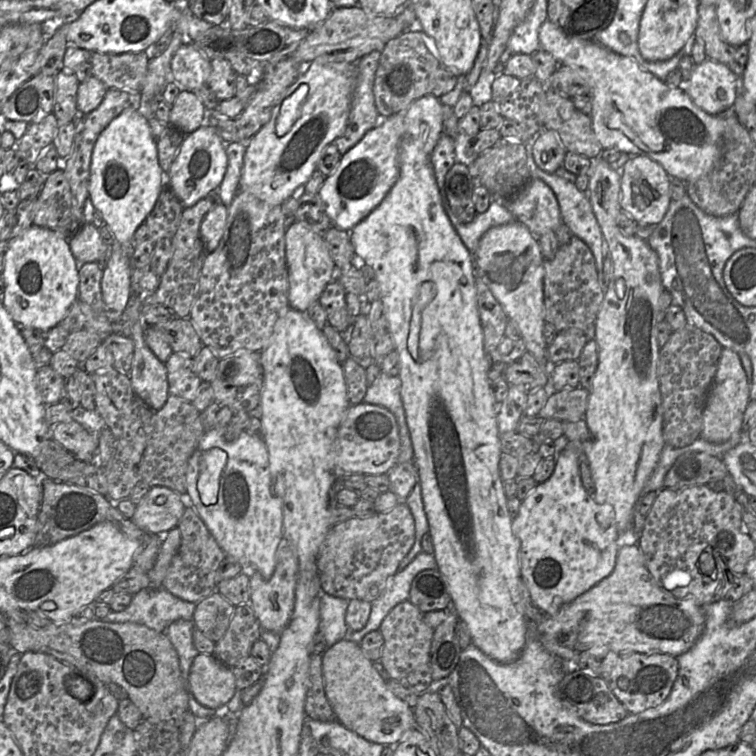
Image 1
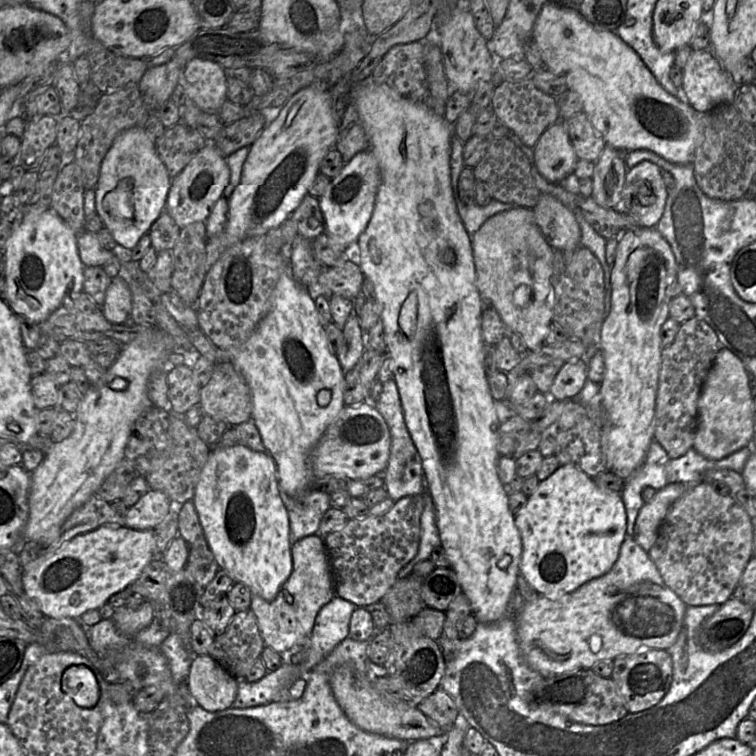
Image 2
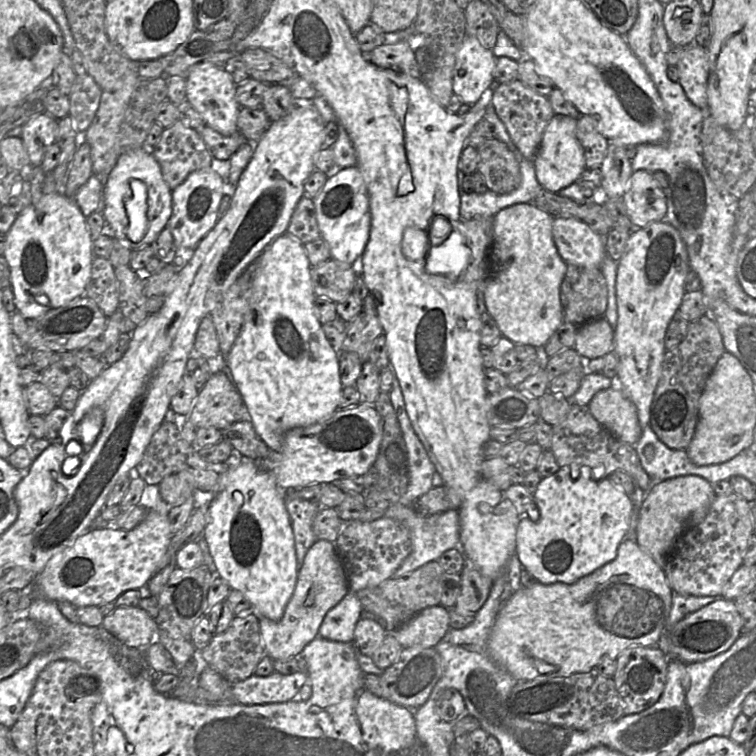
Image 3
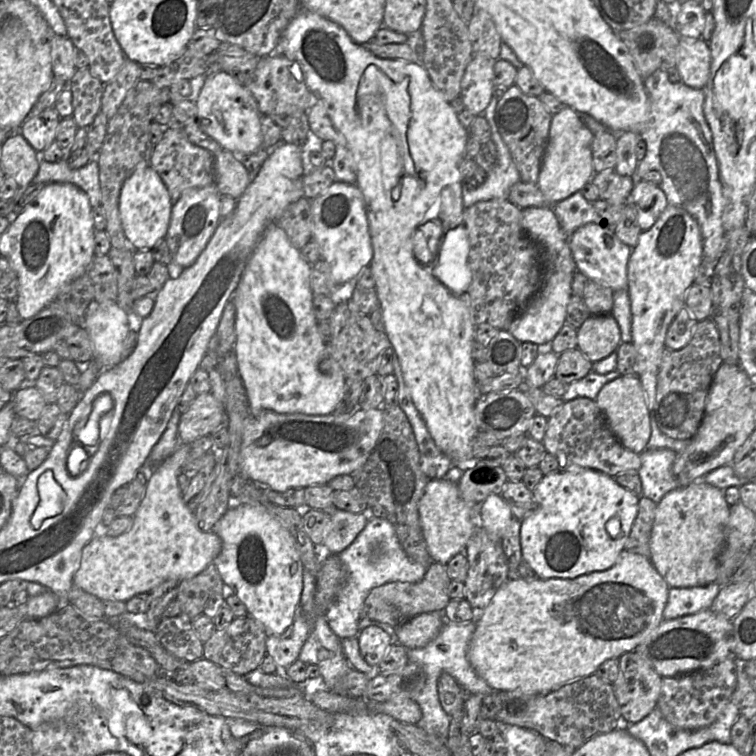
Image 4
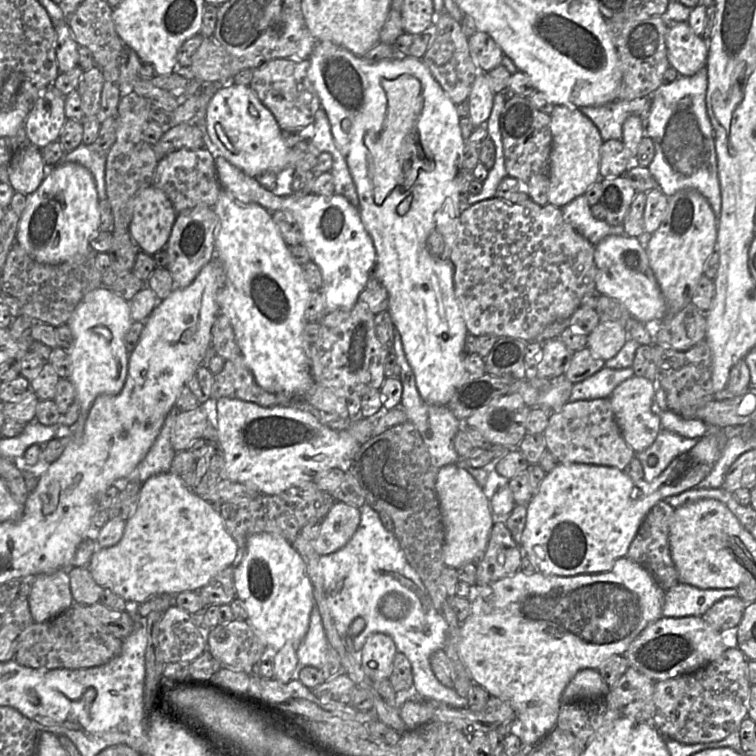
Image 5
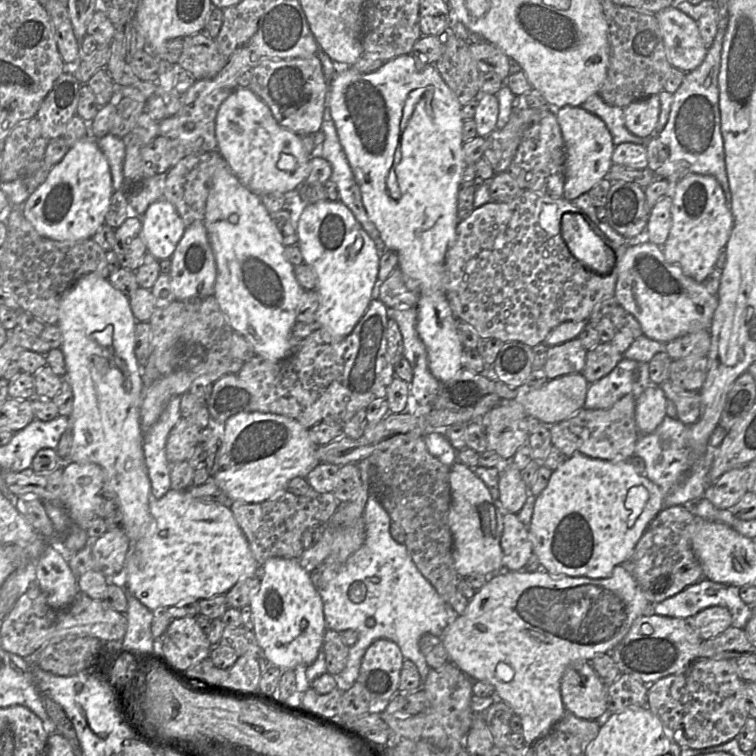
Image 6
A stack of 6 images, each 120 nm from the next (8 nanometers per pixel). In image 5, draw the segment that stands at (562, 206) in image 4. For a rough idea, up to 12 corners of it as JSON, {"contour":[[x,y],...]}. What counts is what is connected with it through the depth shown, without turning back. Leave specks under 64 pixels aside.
{"contour":[[585,194],[561,207],[564,221],[591,244],[625,235],[592,215]]}

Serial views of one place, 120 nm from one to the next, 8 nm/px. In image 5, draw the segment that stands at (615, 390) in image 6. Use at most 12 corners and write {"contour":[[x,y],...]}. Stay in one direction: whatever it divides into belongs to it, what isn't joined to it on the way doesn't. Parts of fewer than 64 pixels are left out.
{"contour":[[603,367],[573,385],[570,401],[609,398],[633,376],[631,367]]}

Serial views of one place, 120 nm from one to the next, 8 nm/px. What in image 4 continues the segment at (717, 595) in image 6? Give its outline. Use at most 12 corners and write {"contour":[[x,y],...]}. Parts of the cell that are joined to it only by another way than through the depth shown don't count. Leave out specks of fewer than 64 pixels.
{"contour":[[722,586],[670,587],[664,620],[709,610]]}

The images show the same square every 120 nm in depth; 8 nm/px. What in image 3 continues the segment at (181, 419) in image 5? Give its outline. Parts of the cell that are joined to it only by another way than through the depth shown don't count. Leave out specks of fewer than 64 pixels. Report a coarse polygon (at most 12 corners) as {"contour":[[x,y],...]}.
{"contour":[[221,370],[199,390],[187,419],[223,430],[249,414]]}

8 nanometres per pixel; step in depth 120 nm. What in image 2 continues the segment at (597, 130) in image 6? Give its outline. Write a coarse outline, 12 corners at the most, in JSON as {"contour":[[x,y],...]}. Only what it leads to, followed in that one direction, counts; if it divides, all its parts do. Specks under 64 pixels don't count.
{"contour":[[562,121],[533,151],[539,173],[559,183],[578,161]]}

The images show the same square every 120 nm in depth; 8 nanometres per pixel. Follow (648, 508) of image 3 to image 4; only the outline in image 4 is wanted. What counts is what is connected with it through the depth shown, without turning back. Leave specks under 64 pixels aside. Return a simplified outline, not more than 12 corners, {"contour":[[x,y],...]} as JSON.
{"contour":[[706,482],[657,503],[649,560],[669,587],[716,582],[729,514]]}

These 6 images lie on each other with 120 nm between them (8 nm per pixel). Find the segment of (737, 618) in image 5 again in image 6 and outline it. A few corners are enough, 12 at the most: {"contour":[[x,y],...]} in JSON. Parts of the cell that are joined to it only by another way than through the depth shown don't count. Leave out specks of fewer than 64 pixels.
{"contour":[[719,606],[685,620],[702,641],[732,626],[730,612]]}

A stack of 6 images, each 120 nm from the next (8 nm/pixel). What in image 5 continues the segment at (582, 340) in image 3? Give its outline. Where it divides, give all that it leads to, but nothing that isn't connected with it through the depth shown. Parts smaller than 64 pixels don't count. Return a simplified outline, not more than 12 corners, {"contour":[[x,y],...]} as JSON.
{"contour":[[601,321],[588,334],[587,348],[613,358],[628,340],[619,321]]}

